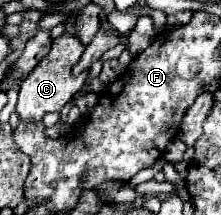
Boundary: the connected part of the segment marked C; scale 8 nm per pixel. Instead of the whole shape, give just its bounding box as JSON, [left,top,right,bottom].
[17,32,89,120]

